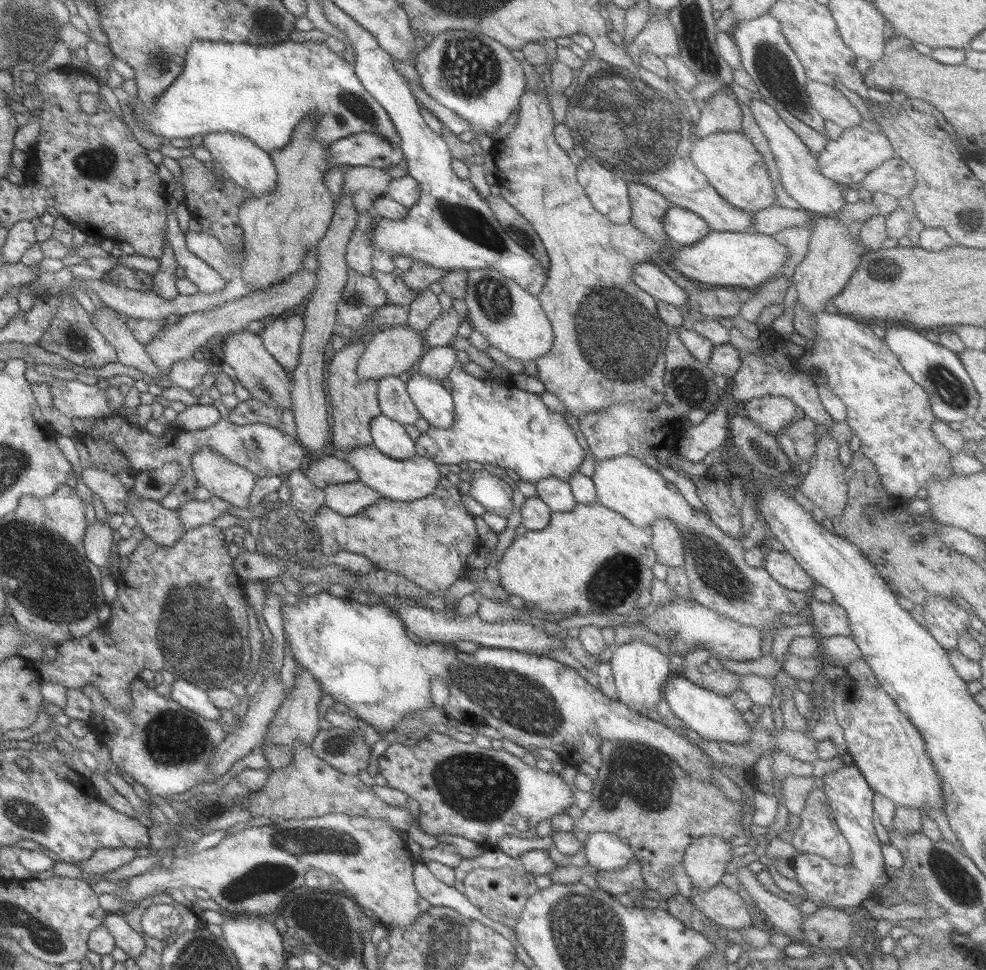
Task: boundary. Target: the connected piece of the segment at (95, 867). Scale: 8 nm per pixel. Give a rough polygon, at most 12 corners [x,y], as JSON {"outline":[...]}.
{"outline":[[134,847],[100,848],[79,862],[82,880],[112,872],[136,857]]}

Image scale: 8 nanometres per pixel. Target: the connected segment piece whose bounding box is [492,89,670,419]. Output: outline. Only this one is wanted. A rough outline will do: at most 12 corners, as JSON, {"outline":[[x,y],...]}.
{"outline":[[525,89],[492,154],[549,257],[537,377],[577,419],[657,410],[670,327]]}

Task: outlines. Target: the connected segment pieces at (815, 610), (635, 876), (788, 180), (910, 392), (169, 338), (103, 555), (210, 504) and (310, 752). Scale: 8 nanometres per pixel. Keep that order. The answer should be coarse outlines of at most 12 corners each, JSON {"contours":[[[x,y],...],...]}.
{"contours":[[[810,601],[816,636],[851,636],[846,611],[834,601]],[[634,855],[622,868],[594,876],[610,895],[646,890]],[[772,105],[749,108],[768,139],[782,188],[801,210],[826,217],[845,187],[818,170],[817,155]],[[816,316],[860,452],[904,500],[953,475],[928,393],[868,324]],[[316,272],[166,324],[146,351],[168,378],[216,334],[245,331],[304,299]],[[96,519],[83,536],[87,559],[103,571],[114,544],[108,523]],[[211,496],[176,511],[185,529],[213,524],[231,504]],[[312,745],[268,772],[246,798],[252,818],[328,814],[386,821],[401,835],[419,821],[388,806],[358,775],[337,772]]]}

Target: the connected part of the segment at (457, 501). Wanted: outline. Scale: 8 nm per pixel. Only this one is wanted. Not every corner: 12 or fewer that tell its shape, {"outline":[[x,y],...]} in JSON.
{"outline":[[444,476],[354,516],[322,505],[324,555],[361,554],[434,595],[480,548]]}

